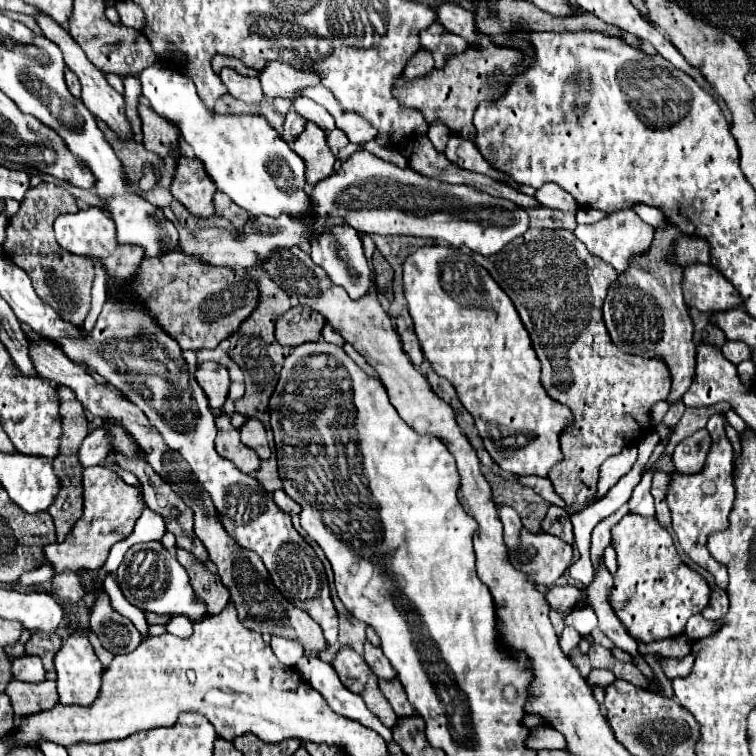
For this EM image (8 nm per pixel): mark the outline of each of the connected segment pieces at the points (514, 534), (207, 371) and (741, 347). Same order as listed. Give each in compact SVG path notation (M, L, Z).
M498 506L498 518L500 518L502 528L504 528L504 544L506 544L506 548L516 548L516 540L518 540L520 528L522 528L520 516L510 506Z
M204 362L196 370L196 380L206 394L210 408L212 410L222 408L228 396L228 386L230 386L228 370L216 362Z
M726 342L722 346L722 354L732 362L732 364L740 364L744 360L748 360L750 356L750 348L746 344L740 344L740 342Z

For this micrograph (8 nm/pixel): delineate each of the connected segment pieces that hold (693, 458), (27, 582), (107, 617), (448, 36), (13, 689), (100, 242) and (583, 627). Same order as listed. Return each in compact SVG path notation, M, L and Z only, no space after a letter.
M698 430L692 436L684 438L672 452L674 468L680 474L698 474L704 468L710 444L712 440L708 430Z
M44 564L44 566L40 566L40 568L32 570L32 572L22 574L20 580L18 580L18 584L20 584L22 588L26 588L26 586L34 586L34 584L42 584L42 582L44 582L44 574L52 574L52 572L54 572L52 566L50 566L50 564Z
M104 590L98 592L98 600L90 610L90 630L112 654L128 654L142 642L134 624L110 606Z
M440 22L428 26L424 32L420 32L420 44L434 56L436 68L444 68L448 56L462 54L470 46L468 42L464 42L462 36L448 32Z
M10 680L4 692L8 694L16 716L32 716L32 714L50 710L58 704L56 682L52 680L44 680L38 684Z
M88 208L88 210L80 210L78 214L64 214L56 218L54 230L56 230L56 240L64 250L76 256L88 256L90 260L100 260L106 278L114 278L114 290L120 292L128 290L128 284L134 280L140 262L144 260L144 250L140 246L120 246L116 240L114 220L104 210Z
M586 606L582 610L572 610L566 616L566 624L574 626L582 636L588 636L594 630L594 626L596 626L596 616L592 614L592 608Z

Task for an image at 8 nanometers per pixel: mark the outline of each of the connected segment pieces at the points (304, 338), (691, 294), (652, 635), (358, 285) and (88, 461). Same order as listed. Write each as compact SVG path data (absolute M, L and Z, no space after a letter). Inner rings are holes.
M294 306L276 320L276 340L282 346L294 348L304 342L318 342L324 326L324 316L308 306Z
M694 262L684 266L682 292L686 306L698 308L700 312L720 312L742 306L736 288L708 264Z
M626 514L612 528L612 546L616 550L618 570L612 576L614 586L608 602L628 634L644 644L682 634L688 618L704 610L712 590L700 570L676 550L670 532L654 516Z
M334 228L332 232L326 232L318 242L312 242L310 256L332 278L334 284L342 286L348 292L350 298L358 298L368 292L370 278L372 278L372 266L364 256L360 236L356 236L352 228Z
M104 426L96 428L94 432L90 432L86 436L86 440L80 446L80 464L84 468L96 466L96 464L100 464L108 456L108 452L110 452L108 430Z

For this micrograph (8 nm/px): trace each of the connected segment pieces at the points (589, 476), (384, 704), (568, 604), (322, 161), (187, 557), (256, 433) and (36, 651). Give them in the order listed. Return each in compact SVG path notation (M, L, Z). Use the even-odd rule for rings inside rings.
M528 230L524 236L510 242L508 248L504 248L504 252L498 252L492 258L472 254L472 258L476 264L484 266L490 272L490 276L498 284L502 284L502 290L512 298L526 330L530 332L534 350L542 362L542 386L546 388L550 398L554 398L560 404L566 404L574 414L574 426L560 438L560 450L564 454L564 460L550 470L548 478L552 480L556 494L562 496L562 500L568 506L578 510L578 500L584 500L580 502L582 508L588 504L588 500L594 498L600 464L606 458L621 452L624 446L636 444L640 436L652 430L650 406L658 400L666 400L670 392L672 380L668 376L668 366L660 360L646 360L624 354L620 352L620 348L612 344L602 320L602 302L606 290L616 278L616 270L610 264L604 264L600 258L592 256L584 248L584 244L576 240L574 232ZM550 268L556 268L558 274L550 276ZM512 272L516 272L516 280L510 276Z
M346 646L346 648L338 650L338 654L334 656L334 660L330 664L336 670L338 678L342 680L342 684L350 692L360 694L364 698L364 702L368 704L368 708L384 724L388 724L388 728L392 728L392 724L396 724L398 716L394 714L388 700L384 700L384 694L378 688L378 678L374 676L374 672L368 668L366 660L360 654L356 654L352 648Z
M570 584L550 586L550 590L546 592L546 602L552 610L568 612L574 608L574 604L580 600L580 596L582 596L582 590L570 586Z
M308 122L306 130L296 138L292 150L304 160L306 164L306 182L316 184L332 174L334 154L326 144L326 132L320 130L316 124Z
M178 548L176 556L178 556L180 564L184 564L184 568L188 570L188 576L192 580L192 588L194 588L196 596L208 604L208 612L210 614L222 612L230 602L230 592L220 582L220 576L210 572L196 556L192 556L186 550Z
M246 420L244 426L240 428L240 436L242 436L244 444L248 444L260 456L260 460L270 458L270 446L268 446L266 430L260 424L260 420Z
M36 632L26 642L26 654L40 656L42 662L44 662L44 668L52 670L54 668L54 660L52 658L56 654L56 648L60 648L60 644L62 644L62 636L58 632L54 632L54 634Z

